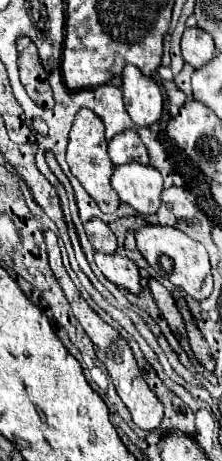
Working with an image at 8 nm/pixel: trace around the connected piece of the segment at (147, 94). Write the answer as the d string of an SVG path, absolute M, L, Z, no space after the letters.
M127 65L121 77L125 109L133 123L137 127L149 127L159 121L163 113L163 95L159 85L151 77L141 75L135 65Z

